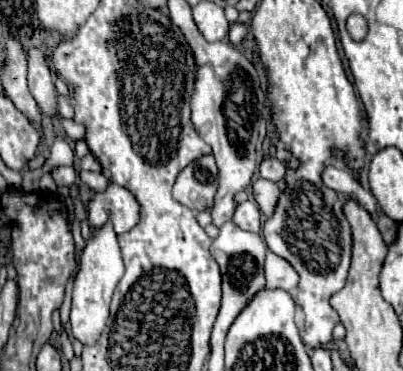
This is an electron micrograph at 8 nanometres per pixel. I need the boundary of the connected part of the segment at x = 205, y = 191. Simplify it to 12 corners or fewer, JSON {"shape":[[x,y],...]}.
{"shape":[[213,155],[189,163],[173,185],[173,199],[191,211],[213,207]]}

